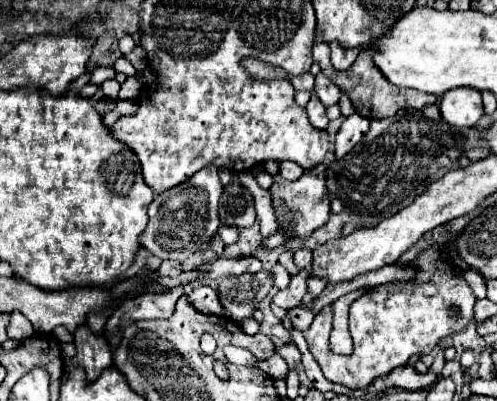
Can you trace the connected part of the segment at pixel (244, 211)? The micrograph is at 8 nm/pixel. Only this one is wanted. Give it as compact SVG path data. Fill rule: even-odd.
M236 175L232 177L232 181L222 191L220 205L218 205L218 215L220 215L222 225L240 227L240 229L242 227L252 227L254 221L256 221L254 199Z

